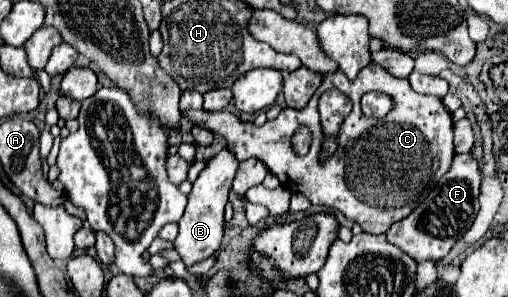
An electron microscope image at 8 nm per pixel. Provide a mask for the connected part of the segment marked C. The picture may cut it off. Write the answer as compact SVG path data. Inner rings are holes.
M374 62L362 68L354 82L350 82L340 70L326 74L322 86L316 90L306 108L284 108L276 120L268 120L264 126L242 122L238 116L226 110L186 110L184 116L188 116L192 124L204 126L224 136L238 162L248 158L264 162L264 166L280 180L282 188L290 192L302 192L312 204L340 210L348 220L358 222L368 234L386 234L394 222L404 220L430 194L432 178L434 184L438 184L438 180L450 170L454 158L452 116L442 100L414 92L408 78L396 78ZM330 88L338 88L342 94L346 94L354 108L336 134L336 152L326 158L326 162L318 162L324 142L318 98ZM368 90L382 90L384 94L392 96L396 114L388 114L382 120L366 118L360 112L360 98ZM302 124L312 130L314 140L310 152L304 158L298 158L290 148L290 138Z

